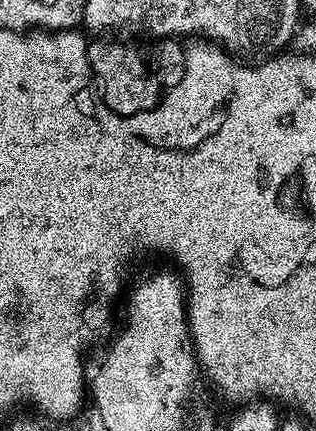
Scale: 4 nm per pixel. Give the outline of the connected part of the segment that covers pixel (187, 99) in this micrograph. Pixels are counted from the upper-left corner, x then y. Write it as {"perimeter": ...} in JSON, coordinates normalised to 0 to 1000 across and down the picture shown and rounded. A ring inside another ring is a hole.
{"perimeter":[[[661,90],[604,95],[614,97],[585,107],[582,183],[528,206],[494,248],[399,271],[399,299],[421,304],[424,318],[475,327],[487,346],[604,355],[614,346],[646,341],[646,329],[661,318],[690,311],[709,278],[709,248],[696,237],[709,230],[715,209],[703,142],[722,130],[718,116]]]}

